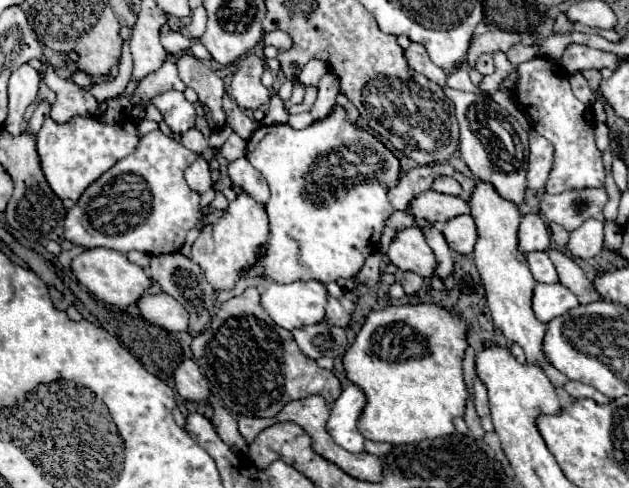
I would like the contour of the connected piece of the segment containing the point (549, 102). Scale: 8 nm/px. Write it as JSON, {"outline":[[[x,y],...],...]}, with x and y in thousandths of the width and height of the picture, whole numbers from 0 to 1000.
{"outline":[[[847,117],[844,125],[825,133],[825,166],[819,178],[819,199],[825,199],[828,223],[844,240],[847,264],[870,281],[882,297],[882,334],[870,367],[870,395],[895,395],[898,387],[930,387],[959,383],[962,346],[955,314],[946,301],[943,281],[943,223],[927,215],[908,186],[905,150],[892,129]]]}

